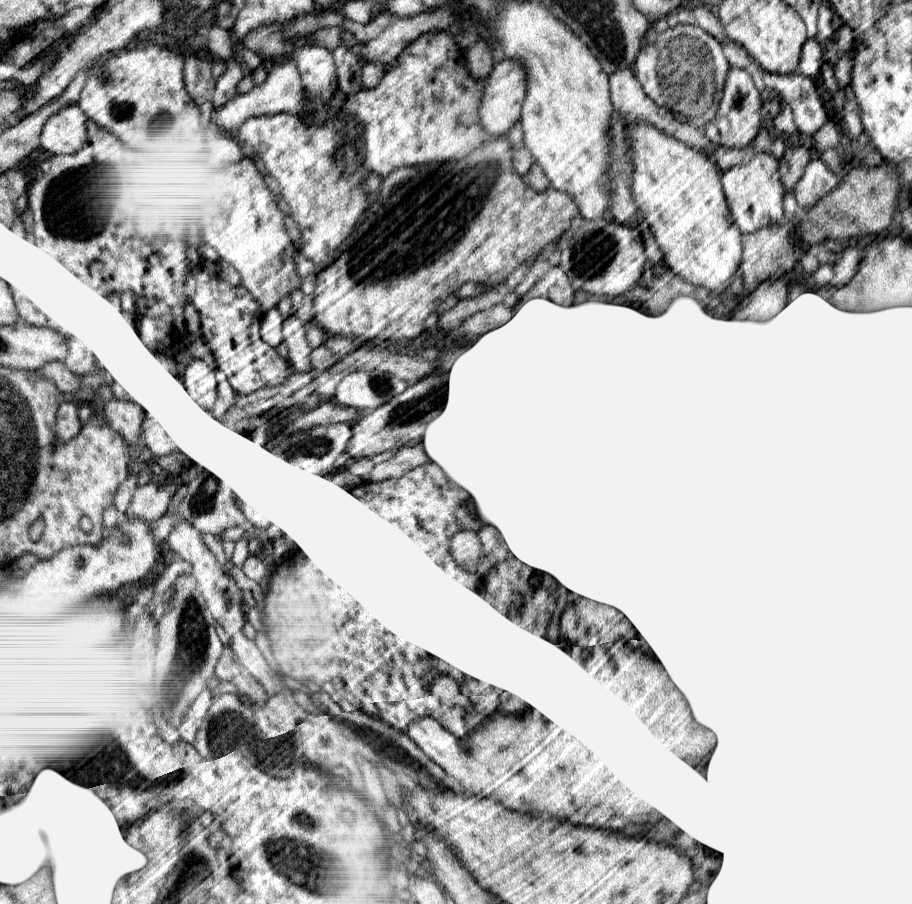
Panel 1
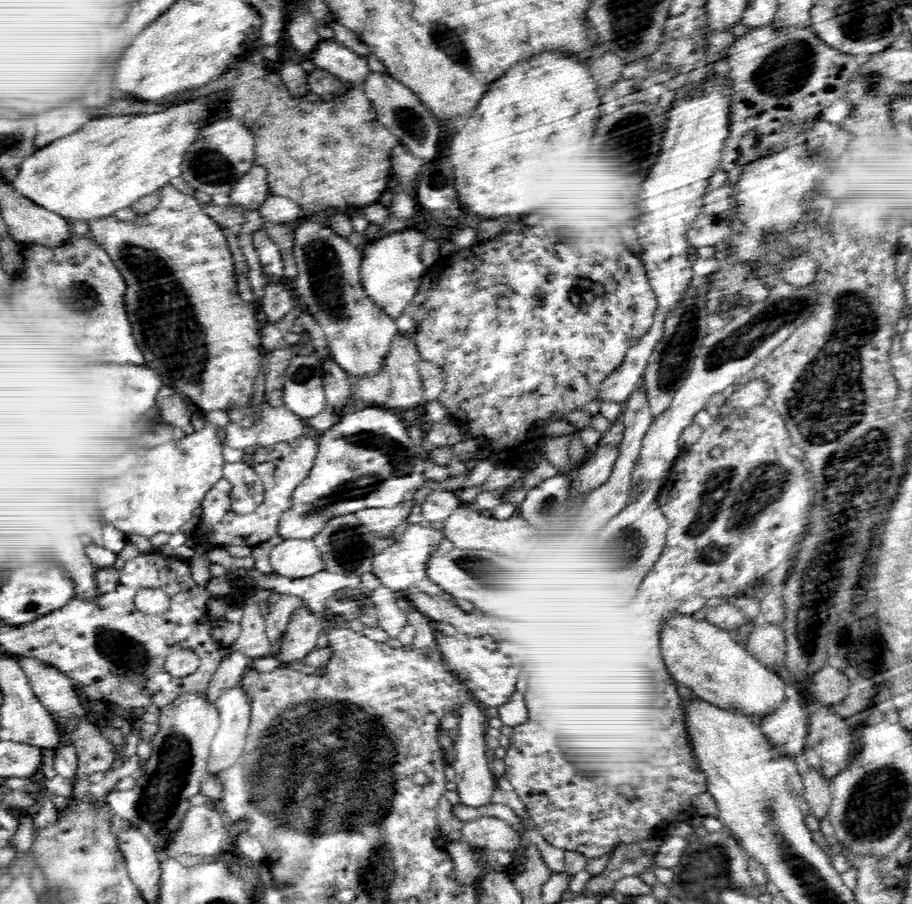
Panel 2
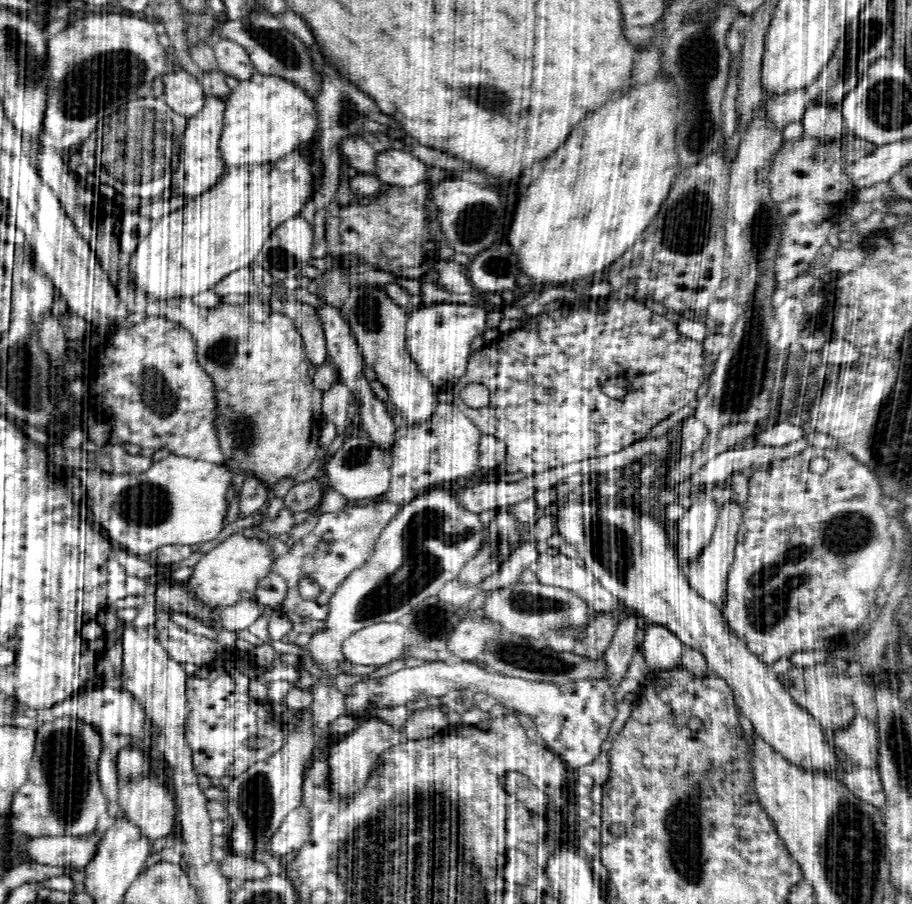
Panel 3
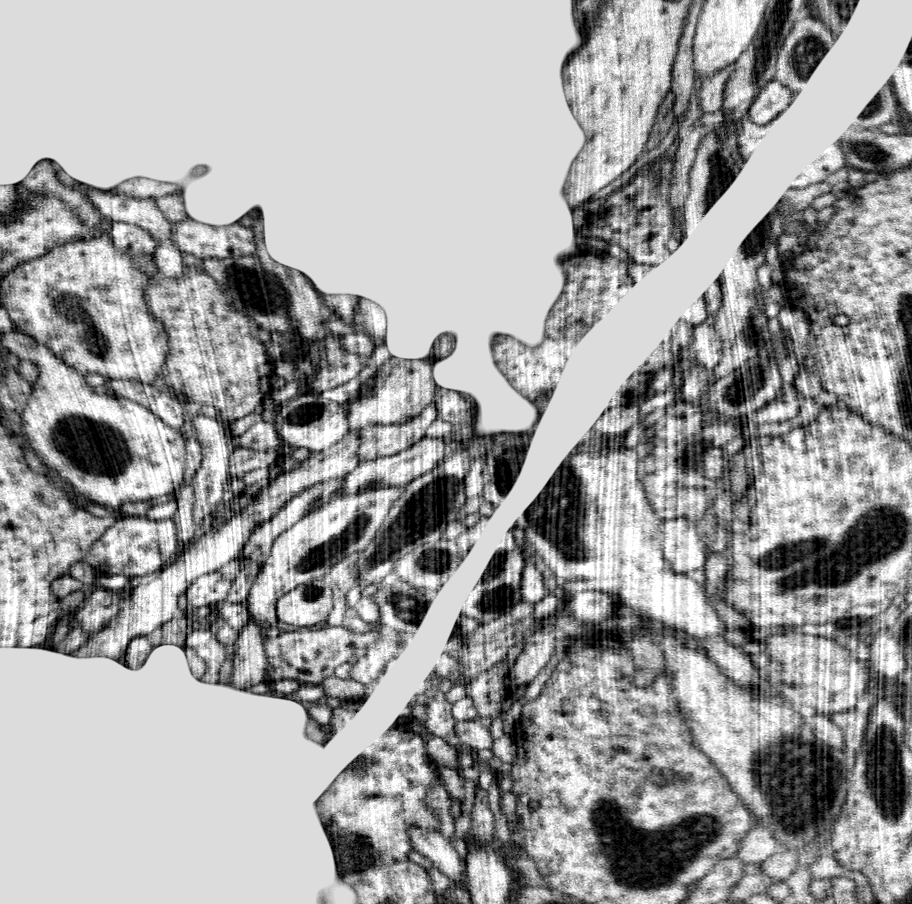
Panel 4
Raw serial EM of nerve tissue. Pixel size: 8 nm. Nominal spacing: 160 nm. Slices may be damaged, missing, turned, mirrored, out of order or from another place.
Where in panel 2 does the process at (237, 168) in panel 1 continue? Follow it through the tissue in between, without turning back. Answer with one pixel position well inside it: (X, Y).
(162, 492)

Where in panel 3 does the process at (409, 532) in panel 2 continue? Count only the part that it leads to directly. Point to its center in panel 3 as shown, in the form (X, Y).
(468, 642)

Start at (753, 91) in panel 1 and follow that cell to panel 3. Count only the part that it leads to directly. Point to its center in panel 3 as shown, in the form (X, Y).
(184, 93)

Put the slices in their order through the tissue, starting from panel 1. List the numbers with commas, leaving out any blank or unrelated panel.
1, 2, 3, 4

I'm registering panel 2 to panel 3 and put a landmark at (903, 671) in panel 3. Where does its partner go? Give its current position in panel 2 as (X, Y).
(817, 592)

